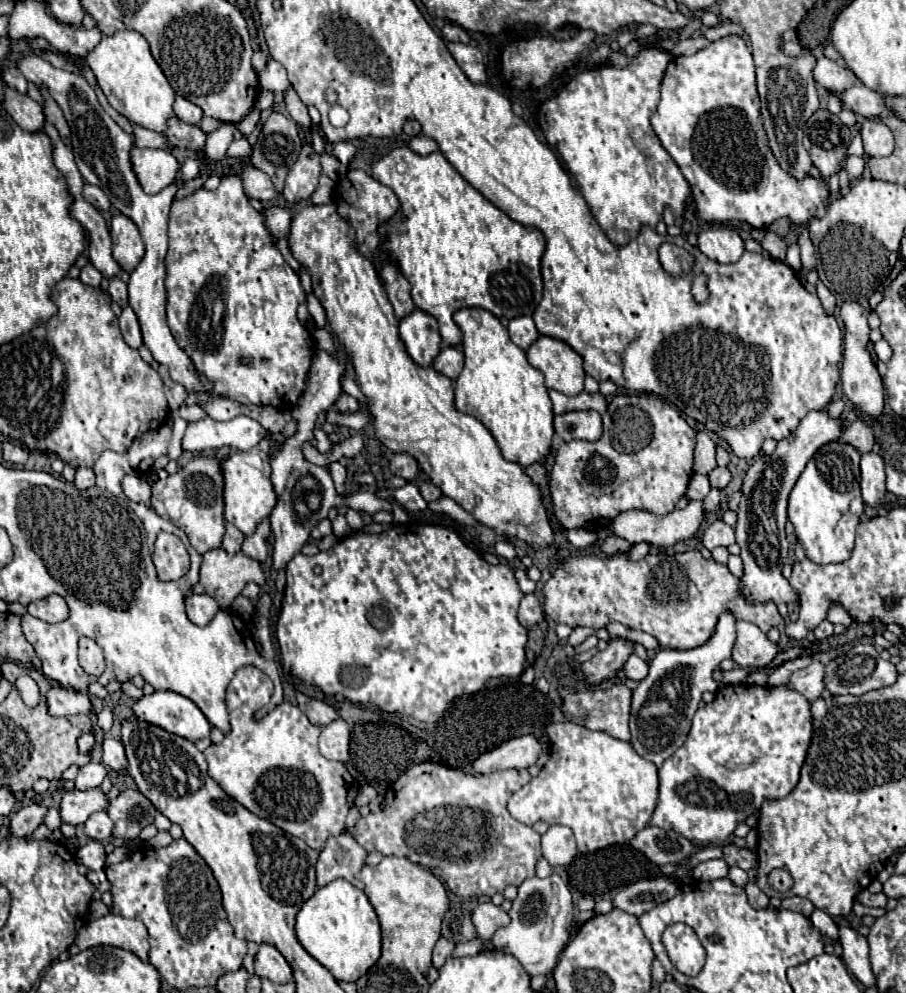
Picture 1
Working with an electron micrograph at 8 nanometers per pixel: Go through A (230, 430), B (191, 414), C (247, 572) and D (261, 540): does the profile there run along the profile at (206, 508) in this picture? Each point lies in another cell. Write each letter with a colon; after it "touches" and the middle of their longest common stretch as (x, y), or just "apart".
A: touches (204, 452)
B: apart
C: touches (210, 550)
D: apart

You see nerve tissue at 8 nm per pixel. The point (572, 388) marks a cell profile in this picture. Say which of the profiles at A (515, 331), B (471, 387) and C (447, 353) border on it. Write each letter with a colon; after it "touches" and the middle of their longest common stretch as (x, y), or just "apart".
A: touches (532, 343)
B: touches (538, 370)
C: apart

